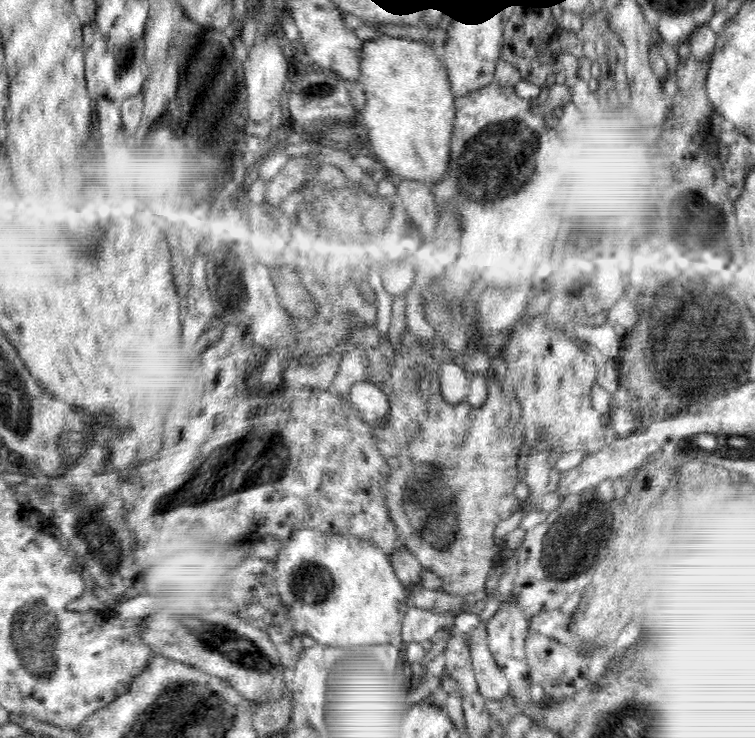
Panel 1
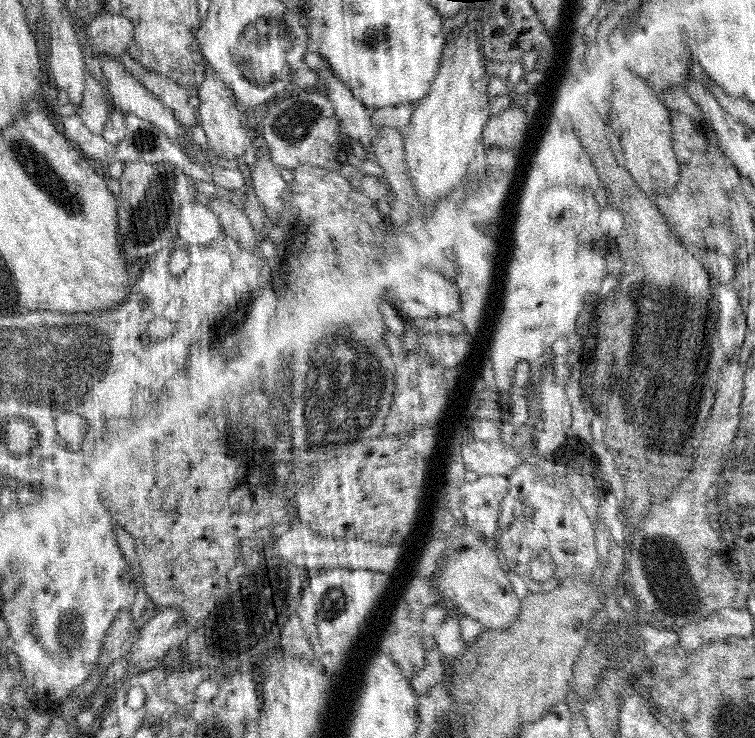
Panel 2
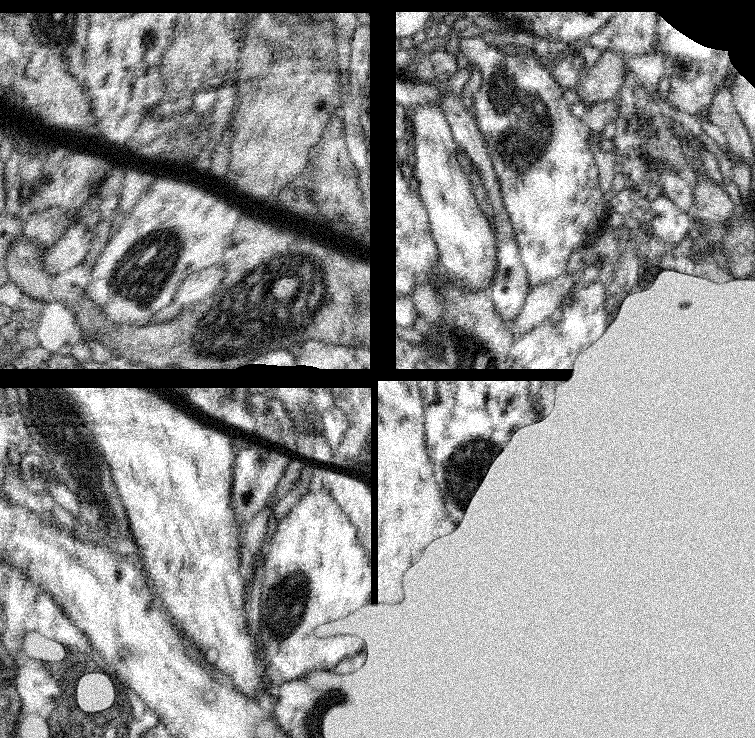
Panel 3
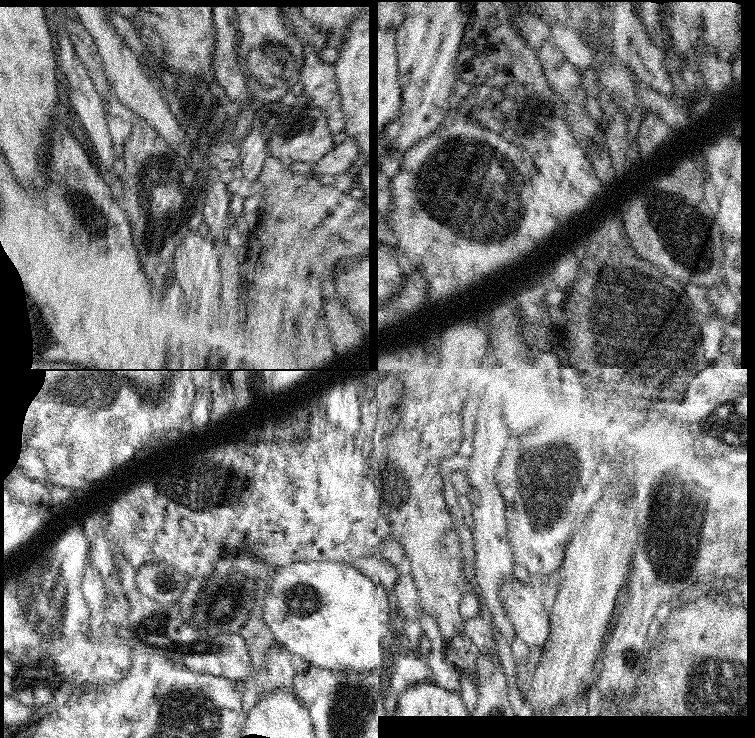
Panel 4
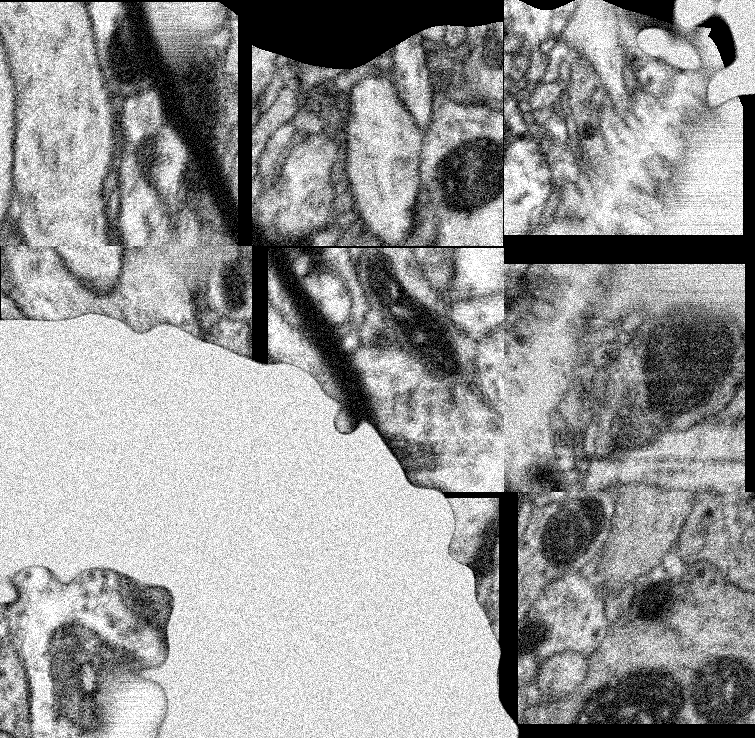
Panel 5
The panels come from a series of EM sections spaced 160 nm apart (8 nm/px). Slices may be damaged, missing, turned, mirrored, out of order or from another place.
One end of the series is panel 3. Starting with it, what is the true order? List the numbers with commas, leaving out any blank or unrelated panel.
3, 5, 1, 4, 2

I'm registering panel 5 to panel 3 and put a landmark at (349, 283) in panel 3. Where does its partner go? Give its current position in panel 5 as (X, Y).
(717, 674)

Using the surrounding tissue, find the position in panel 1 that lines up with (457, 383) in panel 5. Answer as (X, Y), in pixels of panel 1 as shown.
(484, 366)

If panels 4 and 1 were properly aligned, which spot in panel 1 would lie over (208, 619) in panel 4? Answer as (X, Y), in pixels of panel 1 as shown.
(214, 620)

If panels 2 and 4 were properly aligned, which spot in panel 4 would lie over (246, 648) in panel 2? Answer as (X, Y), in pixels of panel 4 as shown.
(217, 641)

